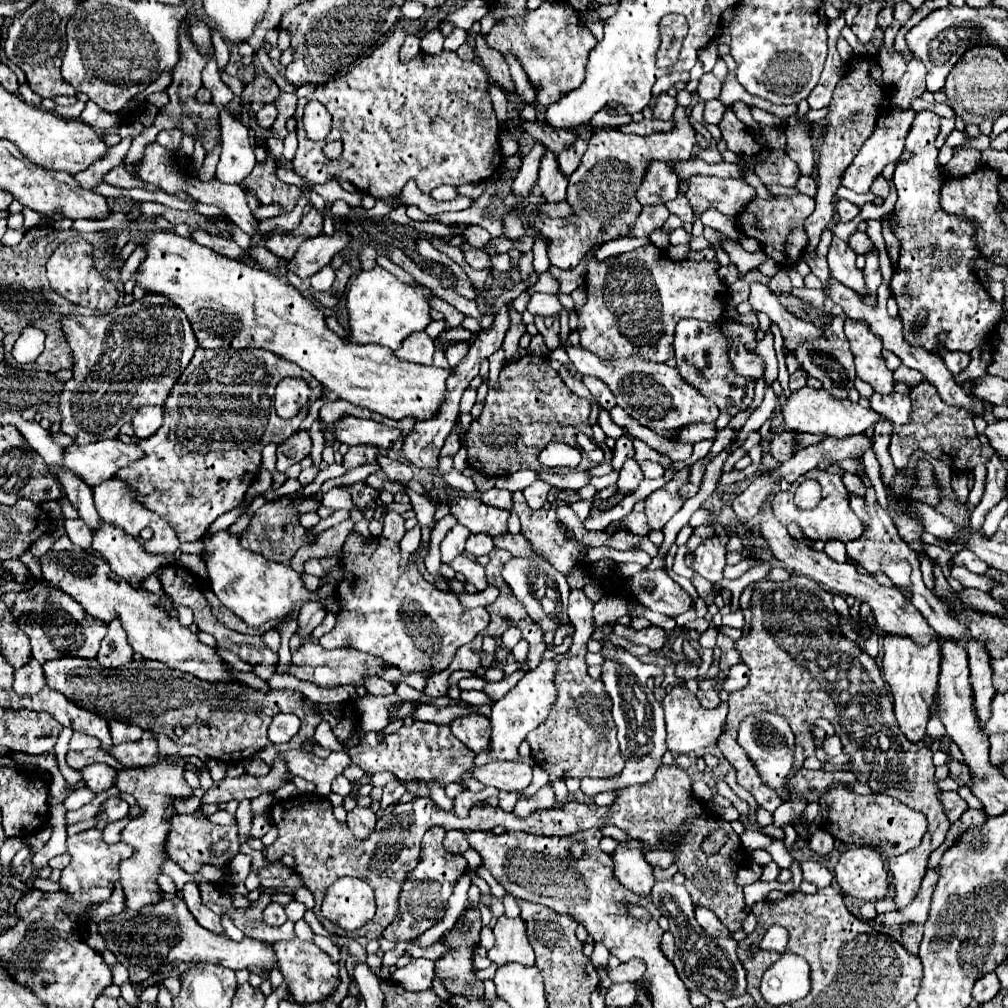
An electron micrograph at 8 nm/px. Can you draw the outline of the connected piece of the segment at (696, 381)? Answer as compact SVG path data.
M682 318L676 324L674 332L674 350L678 360L678 372L686 382L692 382L706 398L714 400L720 412L730 412L732 416L746 410L754 398L754 382L750 378L736 376L732 366L728 366L728 344L726 334L720 326L696 320L696 318Z

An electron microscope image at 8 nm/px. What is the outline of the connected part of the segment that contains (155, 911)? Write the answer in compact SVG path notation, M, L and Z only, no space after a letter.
M178 896L164 900L156 906L146 906L140 912L124 910L108 920L98 924L98 932L106 938L106 948L112 950L122 966L130 972L130 982L140 984L148 980L162 964L170 962L192 962L192 964L218 964L230 970L258 966L262 970L278 968L278 958L270 942L244 938L240 942L230 940L224 934L214 934L202 928L192 912L188 910L186 902Z

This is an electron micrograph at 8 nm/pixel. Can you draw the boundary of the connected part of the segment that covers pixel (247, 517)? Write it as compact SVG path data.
M253 513L243 514L228 528L228 532L232 535L241 534L248 527L252 516Z

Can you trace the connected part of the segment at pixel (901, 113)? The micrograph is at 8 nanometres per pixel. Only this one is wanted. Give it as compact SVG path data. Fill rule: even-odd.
M888 110L886 114L880 114L878 122L876 122L876 130L872 132L872 136L864 142L864 146L860 148L858 156L854 158L854 162L848 166L848 170L844 172L844 178L842 178L842 186L858 192L858 194L866 194L870 192L870 186L872 182L882 174L884 166L886 164L892 164L900 158L902 154L902 144L908 136L908 130L912 126L916 118L916 112L914 110Z

